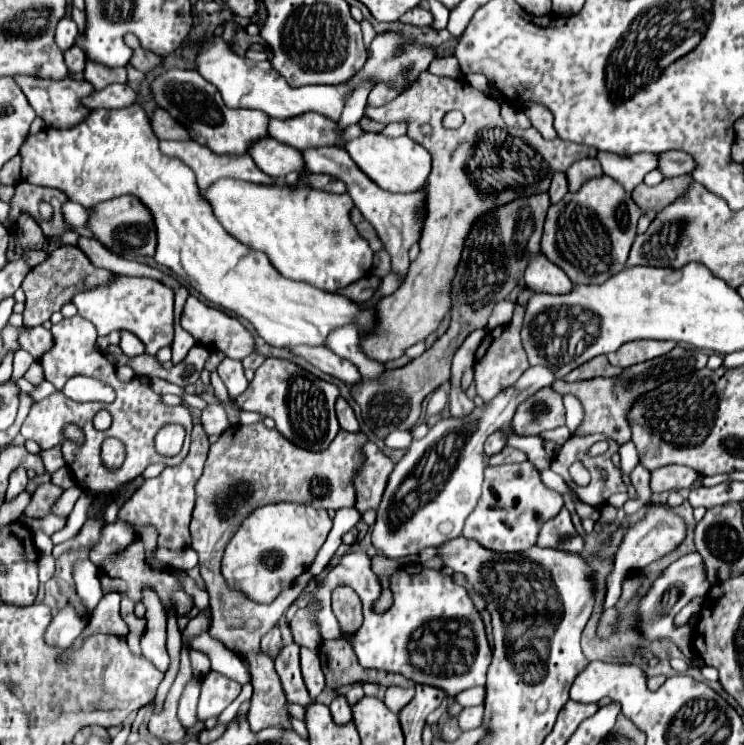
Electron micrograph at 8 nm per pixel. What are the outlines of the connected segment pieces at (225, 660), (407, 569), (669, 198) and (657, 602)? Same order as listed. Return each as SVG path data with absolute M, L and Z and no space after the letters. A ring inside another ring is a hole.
M208 633L194 637L190 641L190 647L202 651L210 659L214 671L218 671L218 673L222 673L222 675L226 675L242 685L250 681L250 673L244 667L244 663L238 659L238 655L234 655L234 651L228 651L224 643L212 639Z
M362 551L346 553L338 561L338 565L334 565L324 575L322 587L318 587L318 591L314 593L314 599L320 601L316 619L322 637L338 639L346 635L362 667L402 673L414 683L440 687L446 691L446 695L452 697L464 689L486 683L486 671L492 661L492 651L486 641L480 613L472 605L472 599L468 597L464 587L456 585L452 577L444 575L442 571L432 571L424 565L402 565L390 577L390 591L392 607L384 613L376 613L374 603L380 599L382 587L374 571L370 569L370 557ZM338 585L352 587L364 607L364 623L352 635L346 635L342 631L330 607L330 593Z
M680 175L680 177L672 177L672 179L664 179L662 183L654 185L654 187L646 187L644 183L640 183L634 189L634 203L640 207L642 213L650 211L650 213L658 213L664 207L668 207L670 203L674 203L674 199L682 197L690 183L692 183L692 175Z
M688 553L684 557L680 557L678 561L674 561L670 567L664 569L664 573L654 581L652 589L648 591L646 597L640 599L638 603L638 611L640 611L640 619L642 619L642 629L646 633L648 639L658 639L658 637L670 637L674 639L680 649L687 657L697 657L697 653L692 646L693 630L689 629L688 625L674 627L674 617L676 613L688 603L692 601L694 597L704 597L708 595L710 591L710 583L708 583L708 577L706 577L706 567L704 567L704 561L700 557L700 553Z

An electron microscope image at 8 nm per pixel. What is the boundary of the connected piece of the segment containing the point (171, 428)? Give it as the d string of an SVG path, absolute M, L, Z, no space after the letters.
M164 425L154 439L156 451L160 455L176 455L180 449L176 449L174 443L182 443L182 427L178 425Z

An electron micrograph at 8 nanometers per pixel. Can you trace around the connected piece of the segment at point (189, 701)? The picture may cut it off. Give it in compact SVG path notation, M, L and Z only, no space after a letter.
M192 679L182 697L180 697L180 705L178 705L178 719L182 721L184 727L192 727L198 723L198 713L196 713L196 703L198 703L198 693L200 693L200 681Z

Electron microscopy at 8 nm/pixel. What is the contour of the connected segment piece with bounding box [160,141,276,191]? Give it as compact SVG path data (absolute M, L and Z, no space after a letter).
M160 141L160 151L168 157L176 157L186 163L196 173L196 183L200 191L206 191L206 187L210 187L222 177L232 177L258 185L276 185L274 179L258 171L250 155L214 155L214 151L202 147L196 141Z

